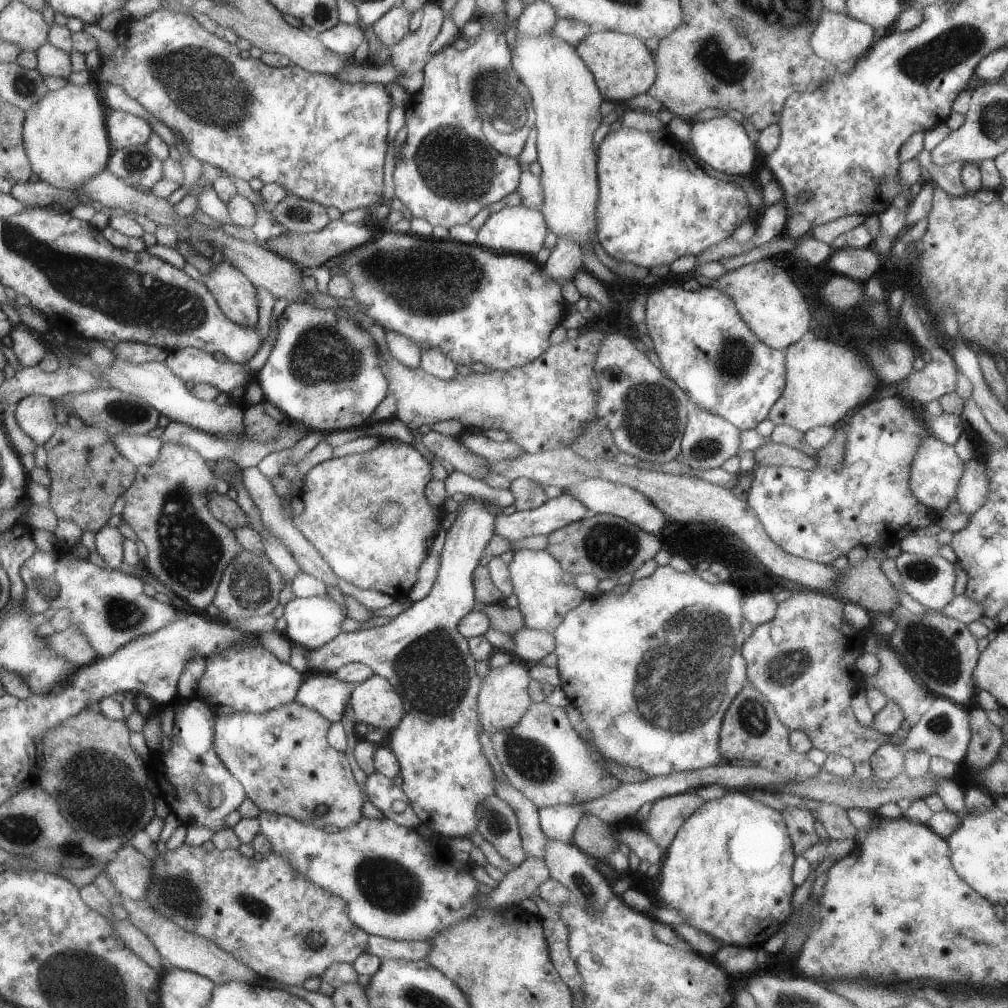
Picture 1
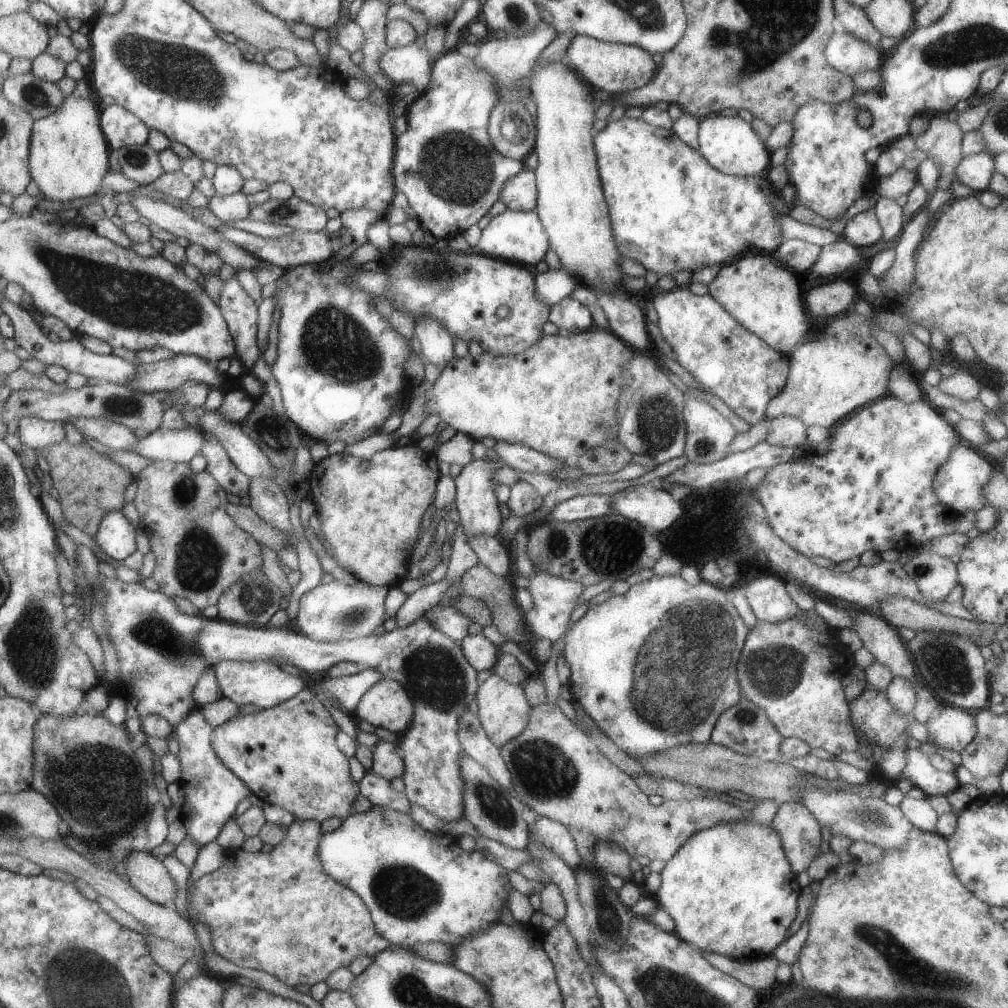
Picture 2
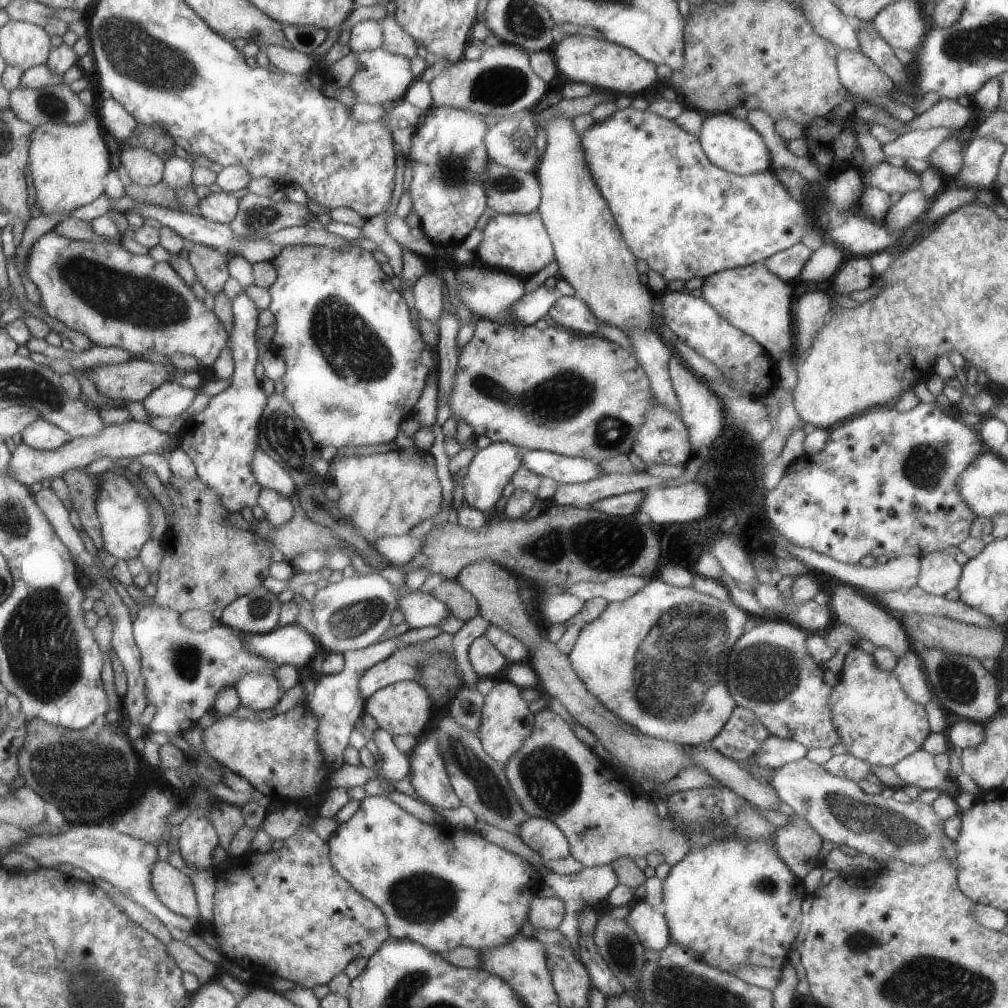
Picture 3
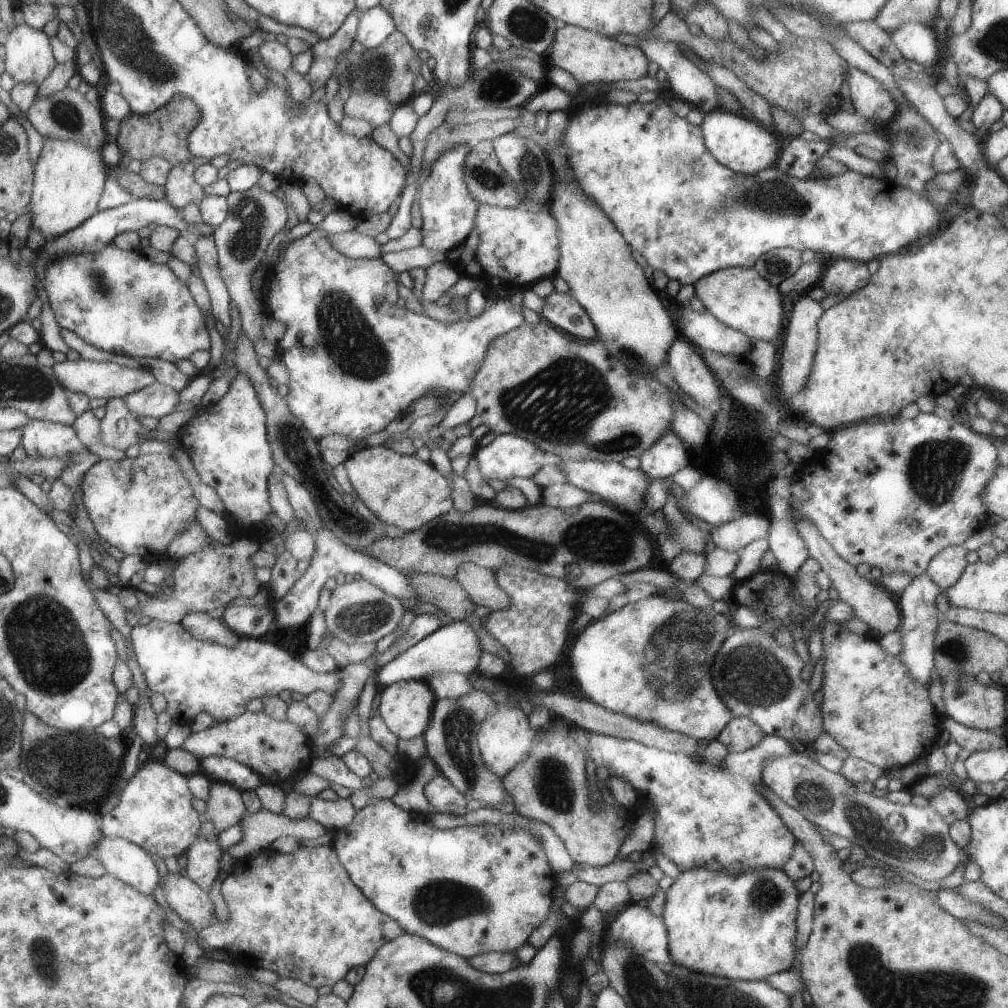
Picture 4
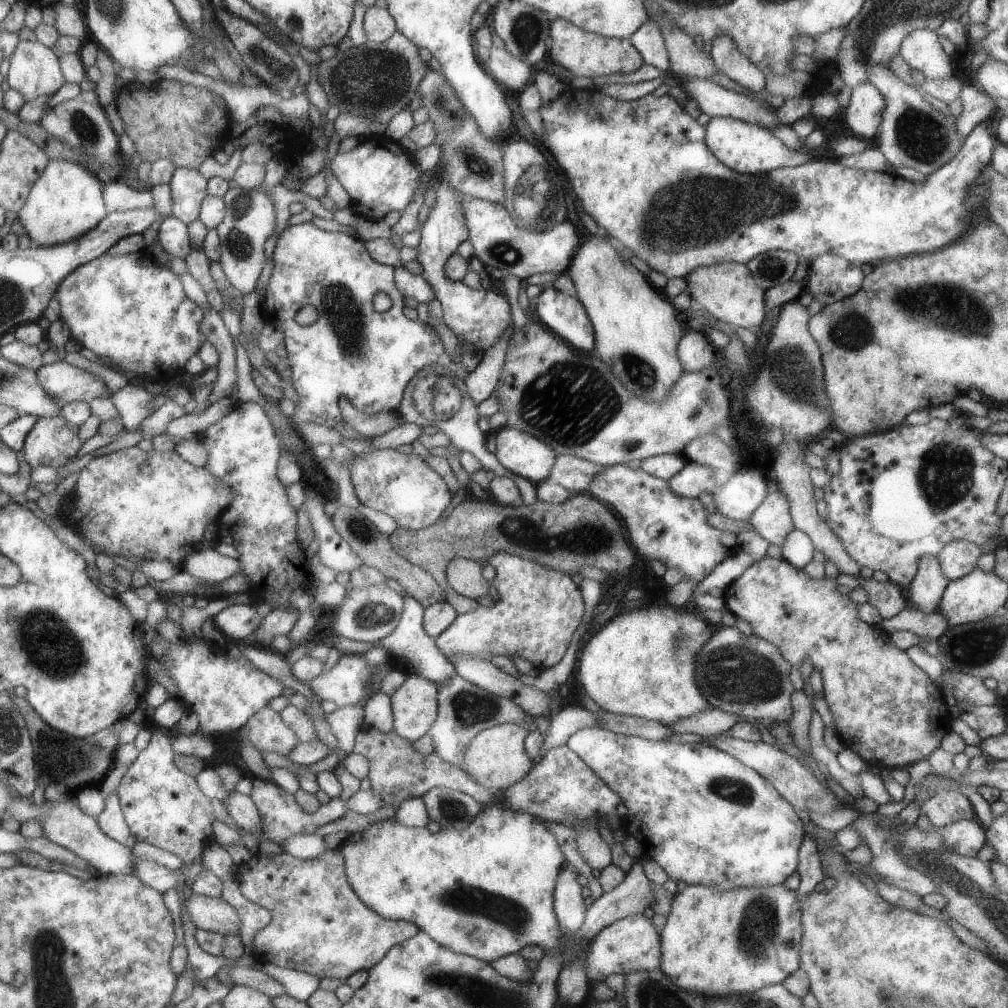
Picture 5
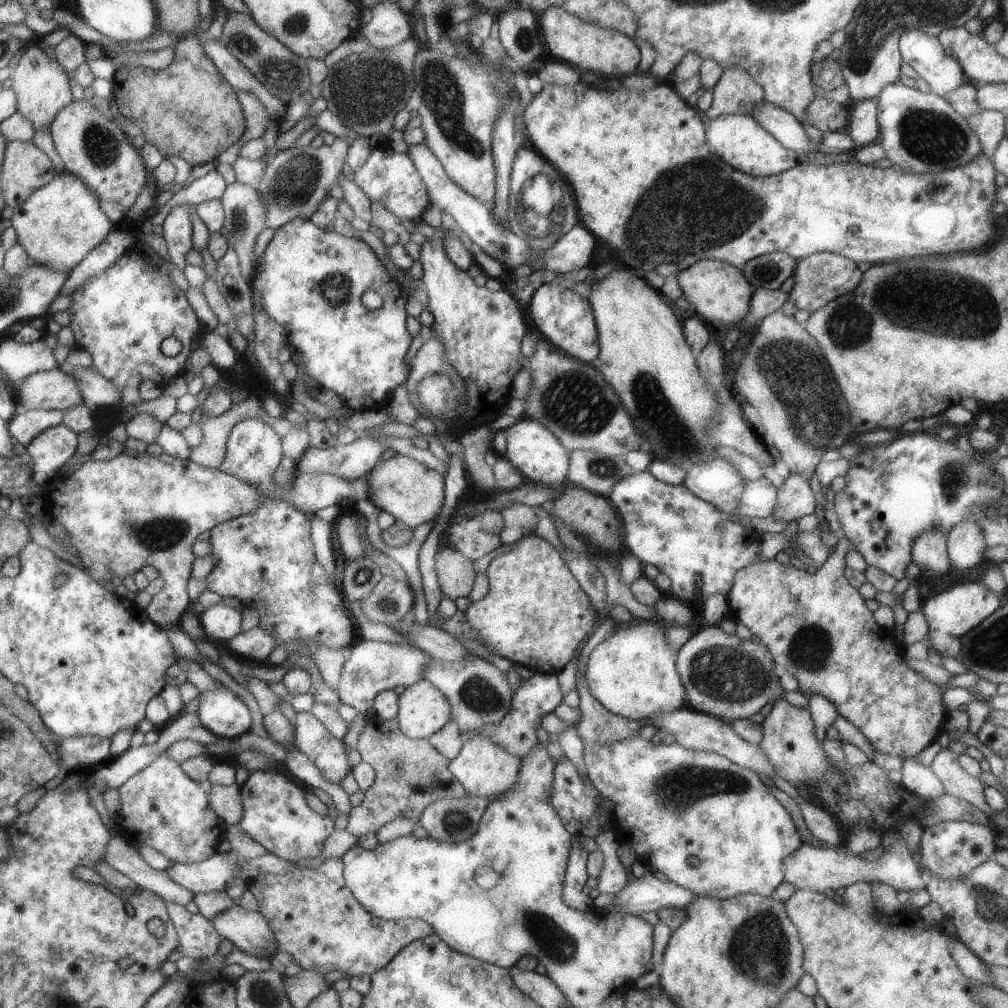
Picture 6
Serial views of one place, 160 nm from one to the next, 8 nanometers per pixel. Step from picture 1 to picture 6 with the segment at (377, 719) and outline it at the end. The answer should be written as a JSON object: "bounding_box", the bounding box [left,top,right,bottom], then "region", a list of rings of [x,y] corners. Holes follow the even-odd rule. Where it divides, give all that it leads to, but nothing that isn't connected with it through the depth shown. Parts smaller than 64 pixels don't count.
{"bounding_box":[396,679,450,739],"region":[[[427,679],[404,688],[398,696],[396,719],[400,731],[410,739],[427,739],[450,719],[450,704]]]}

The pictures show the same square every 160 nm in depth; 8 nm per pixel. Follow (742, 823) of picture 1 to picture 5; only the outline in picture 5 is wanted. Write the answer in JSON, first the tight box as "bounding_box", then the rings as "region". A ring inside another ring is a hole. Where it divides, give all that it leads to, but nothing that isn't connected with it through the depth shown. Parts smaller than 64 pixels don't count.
{"bounding_box":[659,884,802,998],"region":[[[782,884],[770,887],[739,887],[728,891],[715,891],[705,885],[687,885],[681,892],[674,893],[673,896],[670,913],[666,916],[666,923],[659,934],[661,943],[661,964],[659,969],[667,977],[667,980],[670,980],[677,988],[701,998],[752,993],[764,986],[782,983],[787,976],[799,968],[799,947],[802,937],[800,908],[796,899],[797,894]]]}

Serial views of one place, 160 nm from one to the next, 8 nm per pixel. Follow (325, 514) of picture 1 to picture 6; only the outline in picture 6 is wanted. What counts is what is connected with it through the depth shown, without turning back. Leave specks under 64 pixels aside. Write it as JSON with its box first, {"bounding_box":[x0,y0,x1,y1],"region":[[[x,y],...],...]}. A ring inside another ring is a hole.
{"bounding_box":[365,455,444,529],"region":[[[405,455],[379,462],[365,474],[370,498],[379,510],[394,517],[400,525],[414,529],[417,524],[430,522],[440,513],[444,501],[444,475]]]}

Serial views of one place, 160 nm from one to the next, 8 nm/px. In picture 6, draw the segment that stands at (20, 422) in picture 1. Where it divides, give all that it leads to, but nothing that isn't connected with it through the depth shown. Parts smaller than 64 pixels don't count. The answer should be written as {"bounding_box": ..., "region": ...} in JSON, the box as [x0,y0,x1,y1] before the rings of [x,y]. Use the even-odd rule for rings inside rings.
{"bounding_box":[26,423,77,486],"region":[[[63,423],[34,436],[26,446],[33,462],[33,482],[37,486],[47,486],[56,469],[76,454],[77,445],[76,434]]]}

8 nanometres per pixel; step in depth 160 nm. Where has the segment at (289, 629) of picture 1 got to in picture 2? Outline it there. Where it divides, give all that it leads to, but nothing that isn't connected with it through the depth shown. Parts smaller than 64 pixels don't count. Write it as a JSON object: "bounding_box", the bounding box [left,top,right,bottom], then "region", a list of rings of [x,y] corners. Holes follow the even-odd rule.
{"bounding_box":[296,579,388,643],"region":[[[357,579],[353,584],[344,584],[336,580],[326,584],[321,582],[299,598],[296,626],[308,639],[325,643],[375,635],[375,628],[384,623],[383,604],[387,592],[388,588],[367,585],[363,580]]]}

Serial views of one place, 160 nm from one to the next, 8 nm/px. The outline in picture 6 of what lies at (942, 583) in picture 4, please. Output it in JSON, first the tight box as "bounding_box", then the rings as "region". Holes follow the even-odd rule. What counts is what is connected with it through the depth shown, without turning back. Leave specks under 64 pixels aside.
{"bounding_box":[946,520,986,570],"region":[[[964,520],[957,523],[946,534],[946,553],[950,566],[967,570],[983,560],[986,544],[984,534],[977,521]]]}

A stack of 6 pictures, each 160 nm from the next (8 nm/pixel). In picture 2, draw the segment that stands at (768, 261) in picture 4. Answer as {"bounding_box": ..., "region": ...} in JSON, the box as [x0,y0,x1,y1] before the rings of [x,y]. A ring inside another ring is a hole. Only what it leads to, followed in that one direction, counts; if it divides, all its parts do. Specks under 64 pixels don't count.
{"bounding_box":[772,239,821,272],"region":[[[785,239],[772,253],[777,262],[784,268],[795,272],[805,272],[817,260],[821,247],[796,239]]]}

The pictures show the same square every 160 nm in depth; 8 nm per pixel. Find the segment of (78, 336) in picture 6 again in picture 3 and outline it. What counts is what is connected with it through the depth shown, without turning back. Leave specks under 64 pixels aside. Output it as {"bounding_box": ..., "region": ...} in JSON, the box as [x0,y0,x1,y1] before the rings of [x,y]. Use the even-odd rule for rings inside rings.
{"bounding_box":[25,231,228,367],"region":[[[47,231],[30,246],[25,269],[40,294],[44,312],[71,330],[83,334],[91,345],[119,347],[135,356],[153,350],[163,356],[181,353],[194,356],[200,366],[211,367],[221,349],[228,346],[228,334],[212,312],[195,297],[169,263],[155,262],[146,255],[133,255],[120,244],[74,241]]]}

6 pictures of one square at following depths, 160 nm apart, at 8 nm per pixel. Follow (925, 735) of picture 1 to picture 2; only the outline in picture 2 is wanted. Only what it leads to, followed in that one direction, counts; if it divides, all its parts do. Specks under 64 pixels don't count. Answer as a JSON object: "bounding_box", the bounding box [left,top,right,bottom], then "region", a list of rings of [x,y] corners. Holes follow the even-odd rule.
{"bounding_box":[923,703,976,754],"region":[[[942,703],[939,713],[931,716],[923,726],[932,739],[931,744],[958,754],[976,734],[972,712],[946,703]]]}

